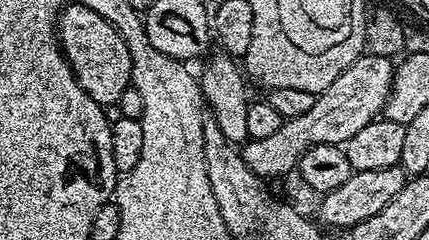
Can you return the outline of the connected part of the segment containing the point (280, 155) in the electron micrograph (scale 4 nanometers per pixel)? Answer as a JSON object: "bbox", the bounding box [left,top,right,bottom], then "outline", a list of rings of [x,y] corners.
{"bbox":[240,52,394,179],"outline":[[[370,52],[358,57],[355,64],[347,67],[347,71],[343,71],[343,75],[339,75],[339,79],[331,83],[331,87],[316,94],[308,112],[298,118],[282,120],[279,131],[274,131],[268,139],[248,140],[240,146],[243,163],[247,163],[247,167],[251,167],[257,177],[270,179],[269,177],[281,177],[284,173],[292,174],[301,162],[301,156],[311,147],[344,146],[345,141],[351,139],[351,135],[382,116],[393,86],[394,68],[394,62],[388,57],[380,57]]]}

